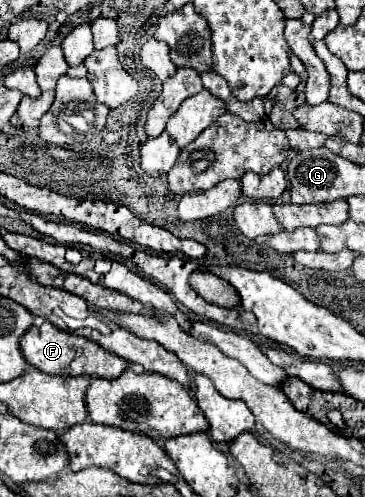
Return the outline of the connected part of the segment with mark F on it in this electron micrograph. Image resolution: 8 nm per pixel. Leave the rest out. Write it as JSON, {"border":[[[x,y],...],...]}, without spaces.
{"border":[[[43,322],[39,328],[31,326],[23,338],[21,338],[21,352],[25,356],[25,360],[39,368],[41,372],[47,374],[59,374],[59,376],[81,376],[81,374],[89,374],[89,376],[97,376],[97,378],[107,378],[113,380],[117,378],[125,368],[129,368],[129,362],[107,352],[105,348],[101,348],[97,342],[69,334],[65,330],[59,330],[57,326],[53,326],[51,322]]]}

